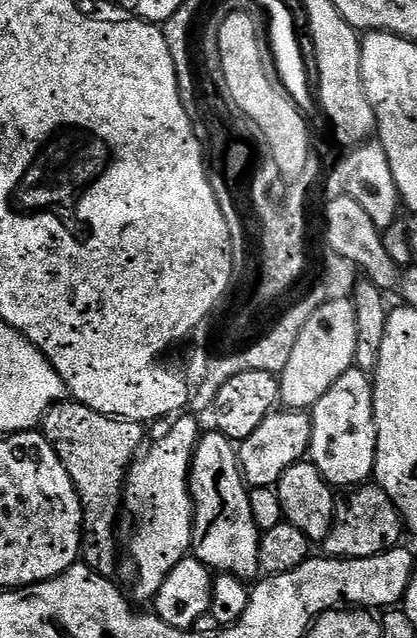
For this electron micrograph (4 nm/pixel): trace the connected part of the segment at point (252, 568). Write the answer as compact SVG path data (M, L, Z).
M210 430L207 436L205 433L198 441L198 449L194 452L194 461L190 464L190 498L194 501L193 559L206 565L215 573L239 576L241 580L247 582L253 581L260 572L262 558L260 533L256 526L256 518L252 516L250 488L245 478L242 477L242 467L238 461L238 449L235 441L227 438L220 431Z

